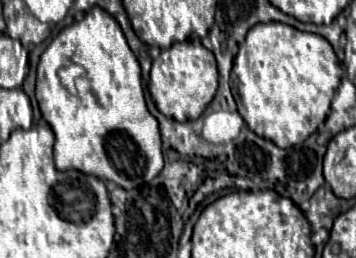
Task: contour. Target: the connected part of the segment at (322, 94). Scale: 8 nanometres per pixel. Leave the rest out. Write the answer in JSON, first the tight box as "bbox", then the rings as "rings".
{"bbox":[230,23,340,147],"rings":[[[258,23],[246,33],[239,47],[233,63],[230,89],[238,105],[238,113],[256,135],[270,139],[278,147],[294,147],[304,143],[318,129],[318,125],[324,123],[340,81],[340,61],[324,37],[298,31],[284,23]]]}

